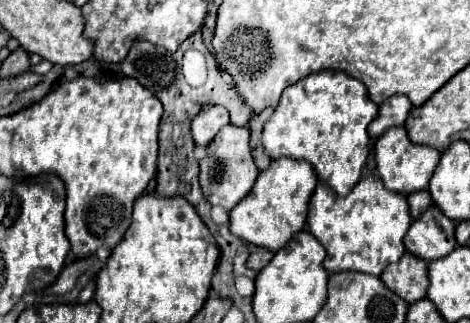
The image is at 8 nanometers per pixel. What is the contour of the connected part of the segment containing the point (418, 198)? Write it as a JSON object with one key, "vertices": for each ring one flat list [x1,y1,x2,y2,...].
{"vertices":[[425,190,409,194,409,196,407,196,407,202,409,202,409,214,411,214,411,218,421,216,421,214,423,214,431,204,433,204,429,192,425,192]]}

